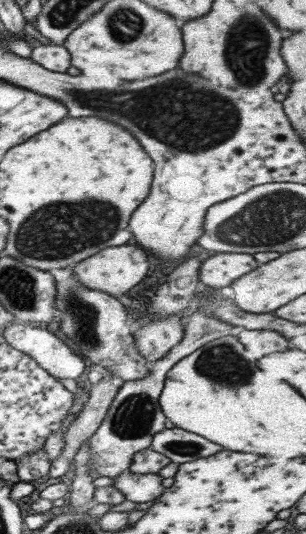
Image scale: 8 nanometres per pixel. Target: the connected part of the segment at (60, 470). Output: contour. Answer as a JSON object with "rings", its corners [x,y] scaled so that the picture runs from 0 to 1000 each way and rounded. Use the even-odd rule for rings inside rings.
{"rings":[[[350,693],[343,706],[297,727],[291,751],[271,762],[258,779],[209,813],[212,835],[199,854],[167,865],[160,897],[212,895],[242,865],[258,835],[310,811],[366,758],[405,713],[382,708],[363,693]]]}

